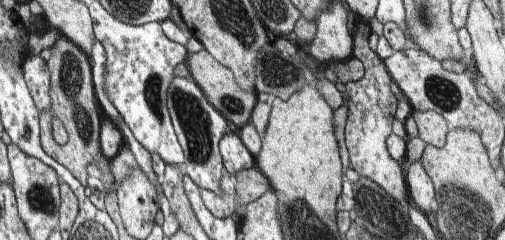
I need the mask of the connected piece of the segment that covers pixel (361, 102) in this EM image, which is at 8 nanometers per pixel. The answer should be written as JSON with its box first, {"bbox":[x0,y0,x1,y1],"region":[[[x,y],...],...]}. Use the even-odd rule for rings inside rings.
{"bbox":[342,26,409,200],"region":[[[358,26],[358,32],[354,29],[352,57],[362,62],[365,73],[359,81],[346,83],[346,91],[342,93],[344,102],[348,106],[345,142],[349,152],[350,167],[356,170],[360,177],[365,176],[376,182],[390,196],[394,196],[394,200],[404,200],[409,191],[409,188],[406,188],[407,180],[404,180],[400,164],[394,160],[393,155],[387,149],[387,139],[392,134],[398,100],[390,88],[393,78],[383,60],[376,54],[376,51],[370,50],[368,34],[370,34],[368,26]]]}

